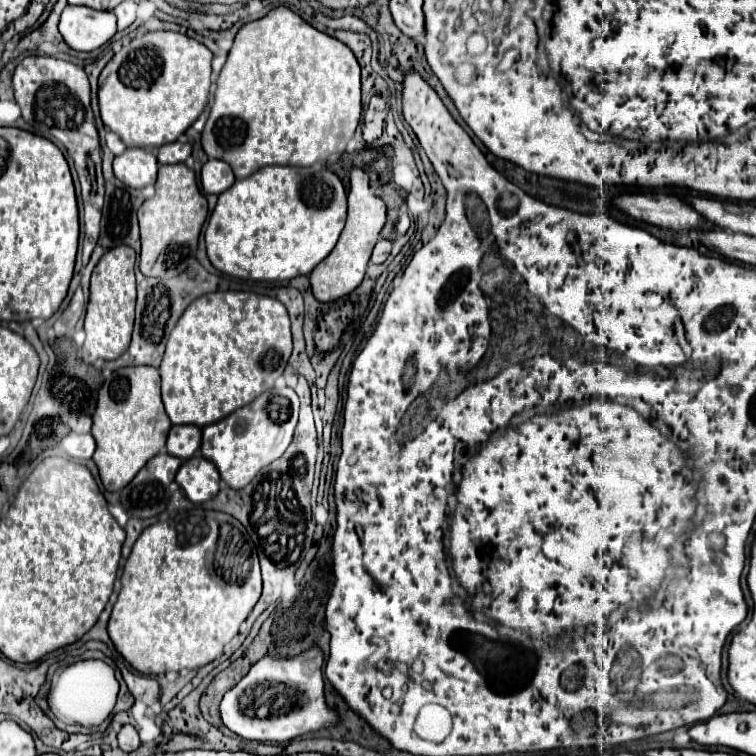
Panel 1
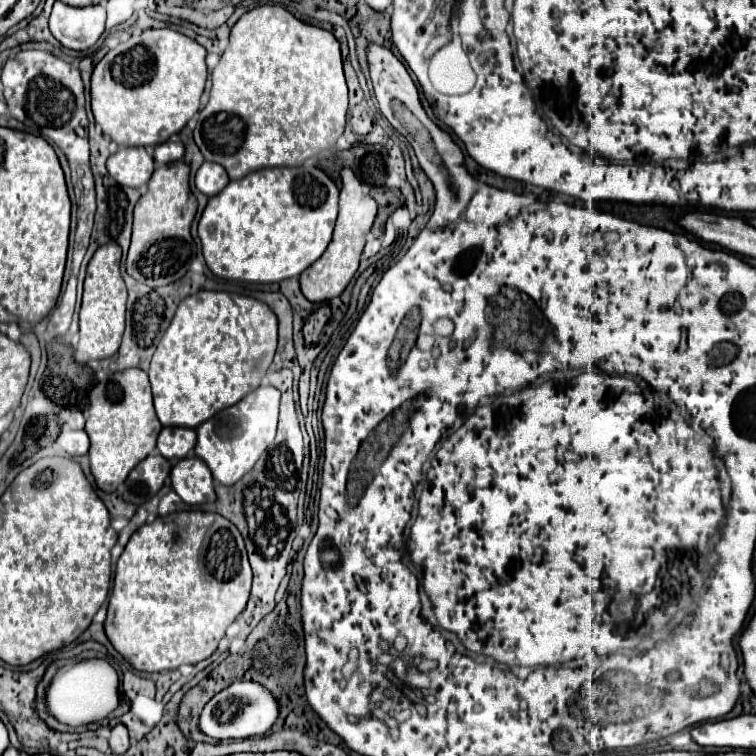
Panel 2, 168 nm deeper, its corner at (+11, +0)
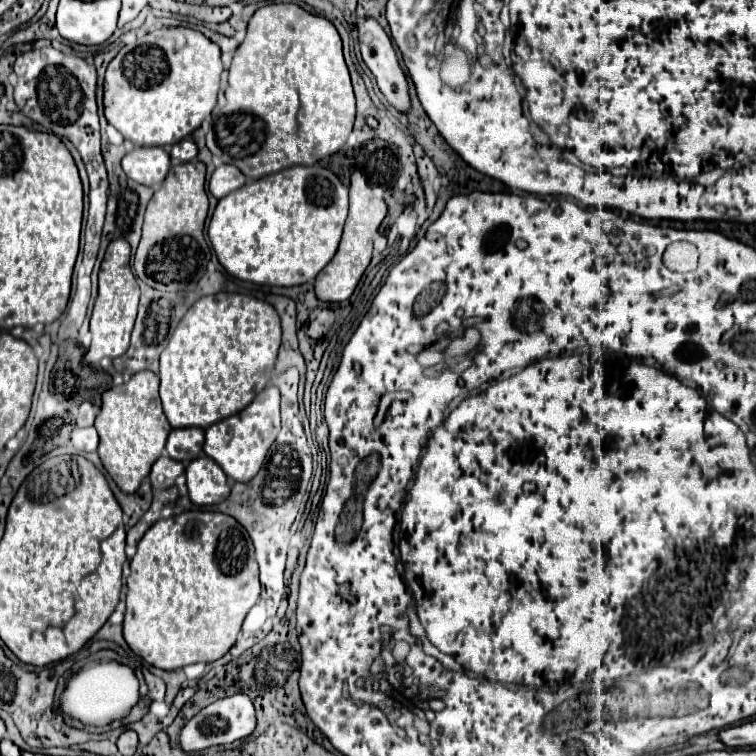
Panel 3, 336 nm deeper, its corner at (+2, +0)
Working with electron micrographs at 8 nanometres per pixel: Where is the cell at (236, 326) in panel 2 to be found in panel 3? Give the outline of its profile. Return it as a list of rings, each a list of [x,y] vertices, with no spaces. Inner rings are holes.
[[[219,292],[213,296],[199,298],[187,314],[181,318],[173,336],[169,338],[167,348],[161,352],[159,368],[159,396],[163,400],[163,410],[173,428],[209,428],[211,424],[241,412],[253,398],[267,386],[277,352],[281,346],[281,322],[275,308],[263,300]]]

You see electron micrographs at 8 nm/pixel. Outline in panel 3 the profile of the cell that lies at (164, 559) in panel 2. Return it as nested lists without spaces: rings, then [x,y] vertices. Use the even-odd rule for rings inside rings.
[[[199,510],[181,512],[167,520],[155,522],[137,544],[137,554],[131,560],[131,574],[127,578],[127,612],[125,612],[125,620],[123,620],[123,636],[125,636],[125,642],[129,644],[129,648],[155,668],[177,670],[177,668],[183,668],[183,666],[195,664],[195,662],[207,664],[207,662],[221,658],[235,644],[235,638],[241,630],[241,622],[245,620],[247,612],[255,606],[257,600],[259,600],[259,568],[257,568],[253,544],[251,544],[247,530],[235,518],[221,514],[221,512],[199,512]]]

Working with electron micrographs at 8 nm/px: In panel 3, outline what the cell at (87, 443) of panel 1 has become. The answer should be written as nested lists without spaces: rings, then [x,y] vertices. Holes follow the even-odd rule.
[[[93,426],[91,428],[75,428],[71,434],[71,442],[79,452],[95,452],[97,444],[99,444],[99,436]]]

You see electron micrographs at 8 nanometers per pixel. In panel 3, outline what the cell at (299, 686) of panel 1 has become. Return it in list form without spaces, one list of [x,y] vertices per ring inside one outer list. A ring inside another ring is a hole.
[[[239,692],[227,698],[221,698],[213,704],[209,704],[207,708],[203,708],[199,714],[195,714],[181,730],[179,736],[179,744],[183,750],[187,752],[199,752],[205,750],[209,746],[219,746],[219,744],[231,744],[235,740],[243,740],[247,736],[251,736],[255,732],[257,726],[257,718],[255,718],[255,706],[253,700]]]

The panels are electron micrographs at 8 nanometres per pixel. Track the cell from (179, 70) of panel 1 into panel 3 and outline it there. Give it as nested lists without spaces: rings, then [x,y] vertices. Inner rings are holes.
[[[161,28],[127,44],[105,74],[105,118],[135,146],[177,144],[199,128],[217,104],[221,52],[215,42],[191,28]]]

